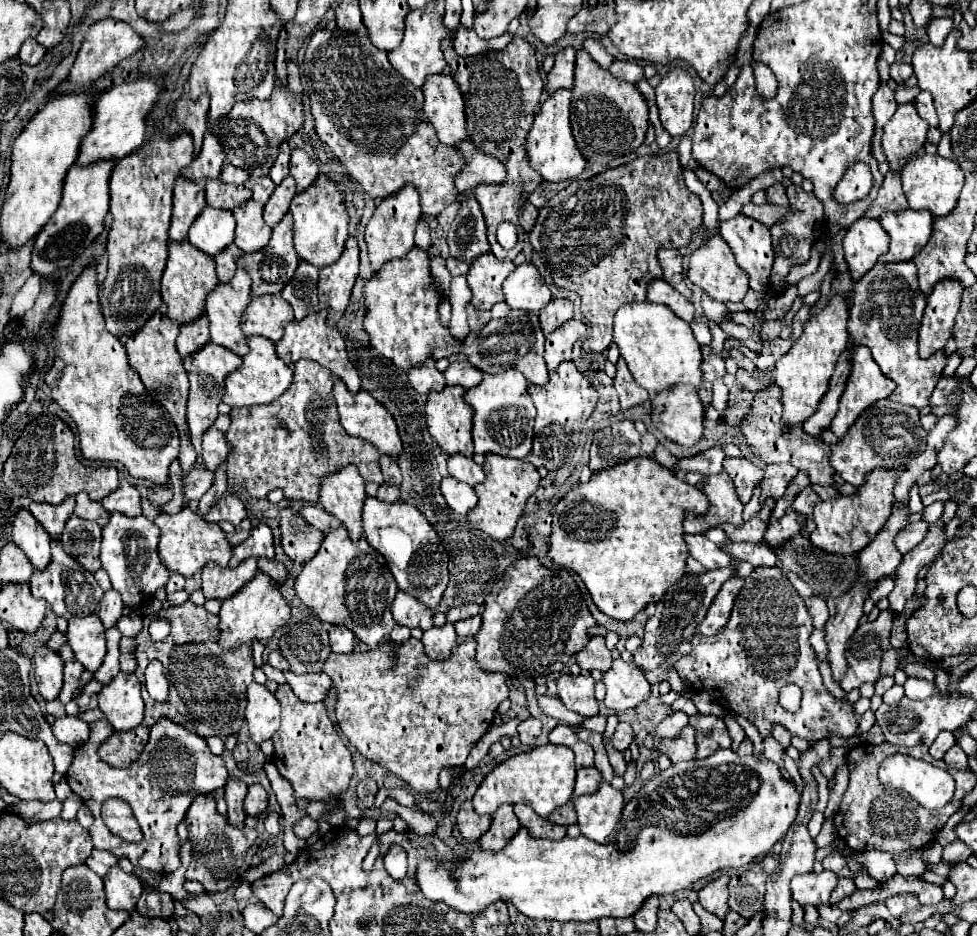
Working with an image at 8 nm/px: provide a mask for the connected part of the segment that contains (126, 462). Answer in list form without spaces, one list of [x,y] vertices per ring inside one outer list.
[[[87,267],[81,277],[73,283],[63,309],[61,321],[55,327],[55,349],[57,359],[53,369],[47,373],[45,383],[51,389],[51,399],[69,413],[77,431],[81,455],[89,461],[117,461],[121,463],[131,477],[149,479],[155,485],[167,485],[169,465],[179,457],[179,431],[171,421],[171,415],[163,405],[151,401],[147,389],[139,375],[129,367],[127,353],[123,343],[105,329],[103,313],[99,307],[99,287],[95,279],[95,267]]]

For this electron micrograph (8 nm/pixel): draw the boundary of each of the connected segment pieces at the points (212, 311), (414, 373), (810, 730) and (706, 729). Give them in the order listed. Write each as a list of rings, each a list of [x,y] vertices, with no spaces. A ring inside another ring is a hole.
[[[237,269],[227,285],[219,285],[207,297],[207,317],[211,325],[211,341],[227,347],[237,355],[247,355],[247,337],[241,331],[241,317],[251,303],[251,277],[245,269]]]
[[[421,365],[421,367],[409,369],[407,379],[419,395],[427,395],[431,391],[441,391],[445,387],[443,373],[437,371],[433,365]]]
[[[755,567],[753,573],[745,579],[745,585],[739,591],[739,597],[735,599],[727,629],[723,629],[723,633],[717,633],[713,637],[695,635],[693,651],[687,657],[679,659],[675,663],[675,669],[681,681],[689,683],[695,691],[707,691],[709,695],[717,699],[719,705],[723,705],[725,709],[729,707],[733,713],[751,721],[759,729],[763,739],[771,735],[775,725],[783,725],[791,735],[801,735],[803,739],[811,743],[823,739],[829,731],[839,733],[849,739],[857,733],[857,717],[855,717],[853,705],[833,699],[831,693],[825,689],[821,681],[821,673],[819,673],[819,663],[815,659],[815,651],[809,643],[811,631],[813,631],[811,615],[801,595],[789,583],[787,575],[783,575],[779,567]],[[787,683],[799,685],[803,693],[801,709],[797,713],[791,713],[779,705],[779,691]]]
[[[697,713],[697,715],[689,717],[689,725],[695,729],[697,759],[705,759],[719,749],[731,747],[731,737],[729,737],[721,717]]]

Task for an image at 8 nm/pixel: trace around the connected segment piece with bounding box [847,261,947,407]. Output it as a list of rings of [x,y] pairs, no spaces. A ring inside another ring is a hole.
[[[913,261],[907,263],[877,263],[871,273],[855,283],[851,309],[849,309],[849,335],[855,345],[867,345],[873,353],[875,363],[883,375],[897,383],[895,393],[889,397],[901,405],[925,407],[929,405],[931,393],[947,365],[945,353],[939,351],[935,357],[923,361],[917,353],[917,331],[925,309],[923,293],[917,283],[917,267]]]

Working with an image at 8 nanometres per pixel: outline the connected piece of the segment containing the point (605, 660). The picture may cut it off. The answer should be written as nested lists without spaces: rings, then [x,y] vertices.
[[[591,637],[589,643],[575,655],[577,657],[577,665],[585,671],[593,671],[593,669],[611,669],[611,651],[605,647],[605,637]]]

